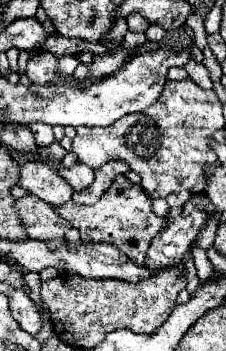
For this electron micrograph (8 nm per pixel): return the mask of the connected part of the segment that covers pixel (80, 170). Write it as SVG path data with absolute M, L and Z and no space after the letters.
M54 164L52 168L56 168L56 174L60 174L60 178L64 178L66 182L70 182L74 186L74 190L82 190L82 188L90 186L92 180L94 180L94 172L88 166L76 164L72 168L66 168L62 164L58 164L58 166Z

